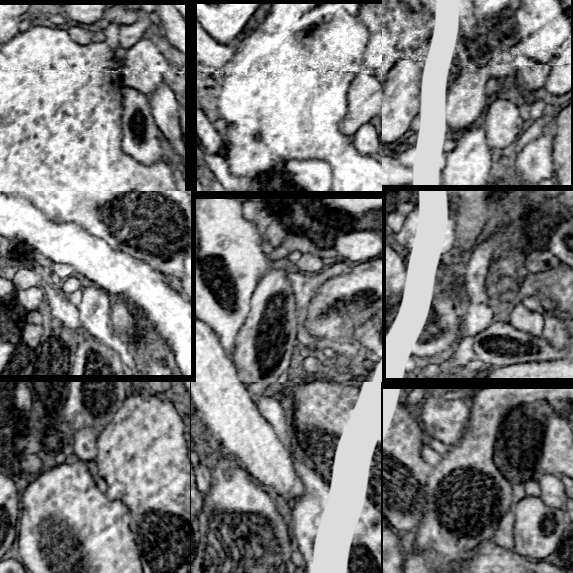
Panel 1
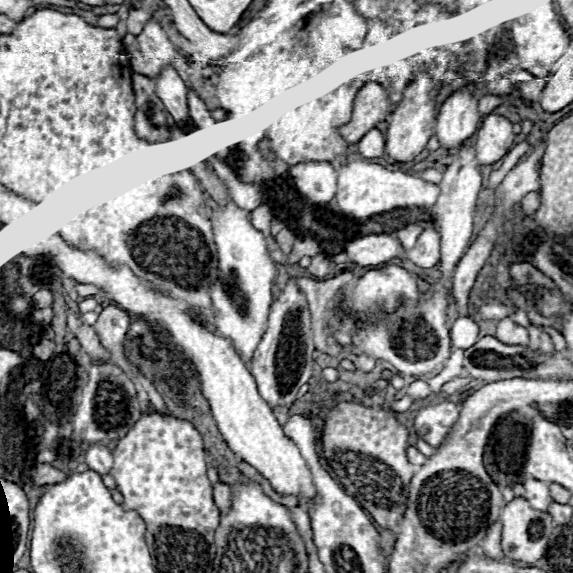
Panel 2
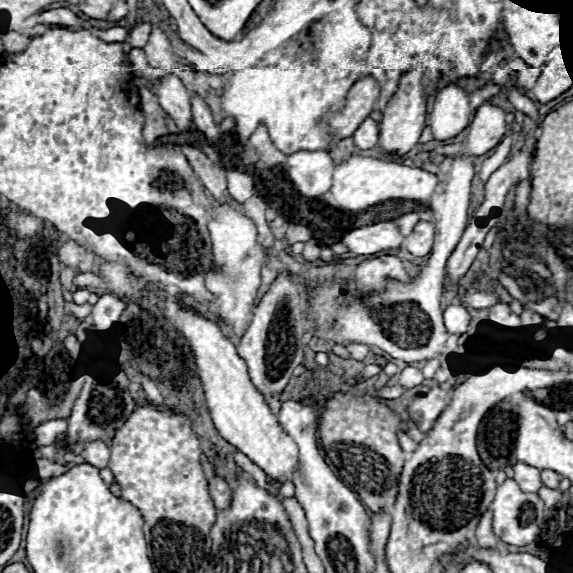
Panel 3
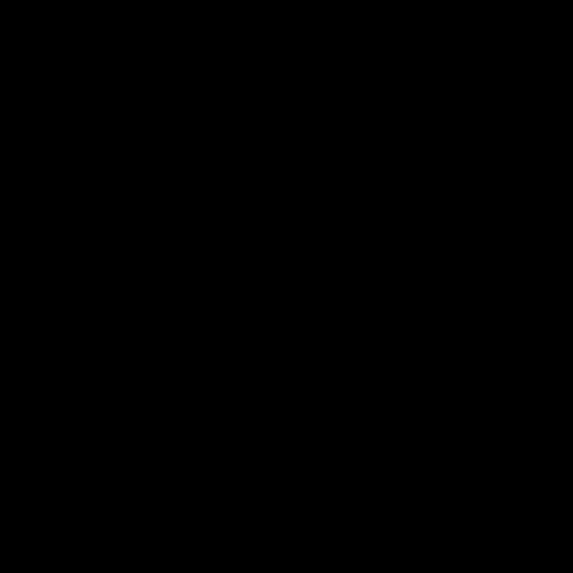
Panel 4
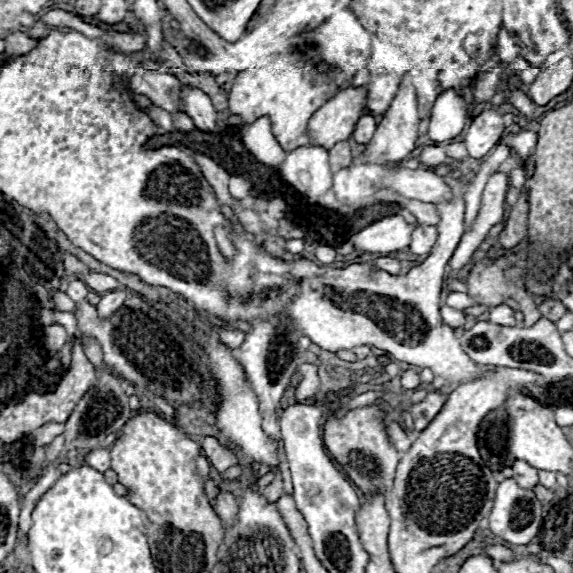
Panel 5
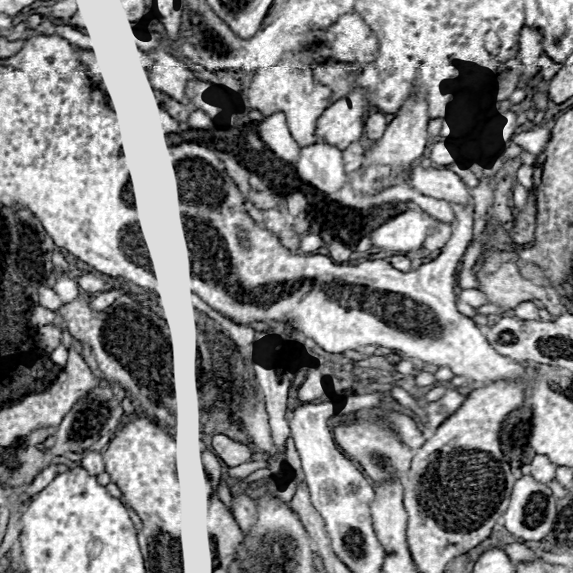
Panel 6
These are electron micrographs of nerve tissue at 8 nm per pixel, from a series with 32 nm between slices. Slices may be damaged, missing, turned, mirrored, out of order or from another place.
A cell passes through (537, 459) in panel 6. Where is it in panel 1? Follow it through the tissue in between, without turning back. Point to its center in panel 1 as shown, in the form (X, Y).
(552, 493)

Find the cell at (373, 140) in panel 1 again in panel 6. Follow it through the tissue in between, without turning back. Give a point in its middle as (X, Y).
(375, 125)

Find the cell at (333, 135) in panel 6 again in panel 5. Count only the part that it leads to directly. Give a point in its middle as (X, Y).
(335, 124)

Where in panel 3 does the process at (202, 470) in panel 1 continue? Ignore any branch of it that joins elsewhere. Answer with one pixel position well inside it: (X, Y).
(220, 492)

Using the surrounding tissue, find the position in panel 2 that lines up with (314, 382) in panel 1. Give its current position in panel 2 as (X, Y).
(339, 399)

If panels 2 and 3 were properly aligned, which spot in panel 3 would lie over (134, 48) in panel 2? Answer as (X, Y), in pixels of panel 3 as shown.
(140, 60)

